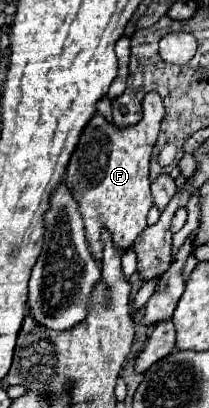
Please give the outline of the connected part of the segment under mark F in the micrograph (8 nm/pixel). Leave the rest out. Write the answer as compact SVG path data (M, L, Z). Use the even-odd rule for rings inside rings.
M148 93L142 101L144 117L138 125L118 129L106 123L106 119L98 113L86 125L80 143L70 159L66 173L66 187L78 203L80 215L84 219L86 243L92 257L100 263L100 253L104 251L104 243L100 239L102 229L112 233L112 241L120 253L128 251L140 233L148 227L146 215L152 207L150 195L150 157L152 147L156 145L160 121L164 117L164 103L158 93Z

